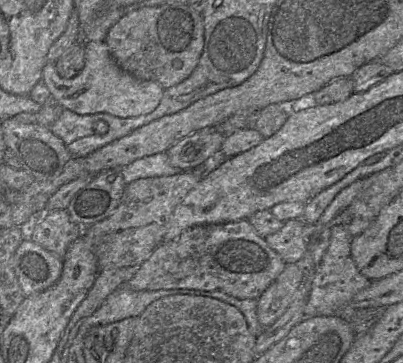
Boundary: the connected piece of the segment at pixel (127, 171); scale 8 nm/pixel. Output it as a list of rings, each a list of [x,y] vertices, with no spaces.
[[[167,151],[141,157],[120,169],[127,184],[141,178],[169,176],[184,171],[170,164]]]

